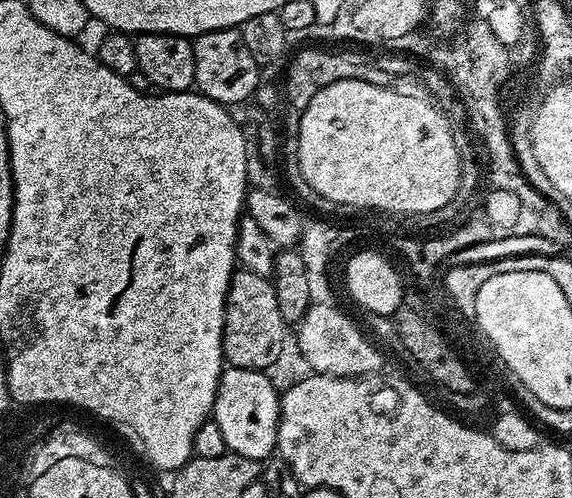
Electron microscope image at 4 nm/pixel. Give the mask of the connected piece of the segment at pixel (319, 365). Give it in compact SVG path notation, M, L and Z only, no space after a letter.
M311 304L296 326L297 349L312 372L327 377L367 377L382 367L381 353L357 330L357 325L336 304Z

